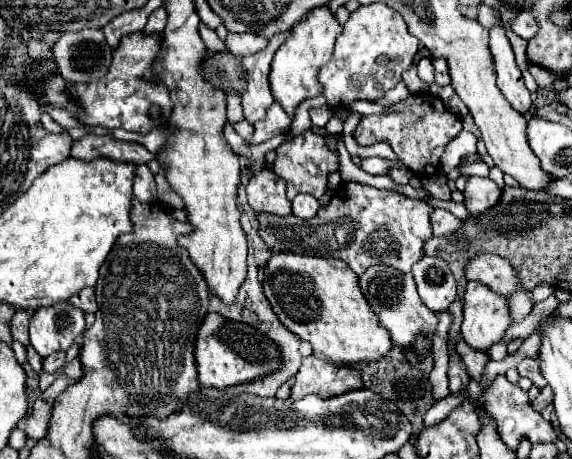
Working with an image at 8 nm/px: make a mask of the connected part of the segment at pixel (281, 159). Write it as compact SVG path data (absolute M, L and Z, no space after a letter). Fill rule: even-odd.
M307 130L291 140L285 141L275 150L277 158L273 162L273 170L277 176L281 176L287 184L287 198L293 200L297 194L307 192L315 198L321 198L327 190L327 176L339 168L339 156L335 150L331 150L323 136L315 134L313 130Z

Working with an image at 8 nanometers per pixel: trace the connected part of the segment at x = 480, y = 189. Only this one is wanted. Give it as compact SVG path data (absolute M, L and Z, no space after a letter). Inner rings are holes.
M471 176L463 194L465 194L465 208L471 214L481 214L489 210L489 206L497 204L497 198L501 198L501 188L489 178Z

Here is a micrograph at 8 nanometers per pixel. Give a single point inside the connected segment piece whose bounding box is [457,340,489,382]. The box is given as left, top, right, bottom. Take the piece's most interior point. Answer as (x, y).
(475, 360)

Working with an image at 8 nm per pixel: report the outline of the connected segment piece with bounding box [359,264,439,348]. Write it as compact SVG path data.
M377 264L377 266L369 266L363 276L359 278L359 286L369 302L369 306L373 308L373 312L377 314L381 328L389 330L391 342L401 348L401 346L409 346L409 342L413 342L413 338L417 338L417 334L435 334L437 330L437 316L421 302L413 276L411 274L403 274L395 268Z

